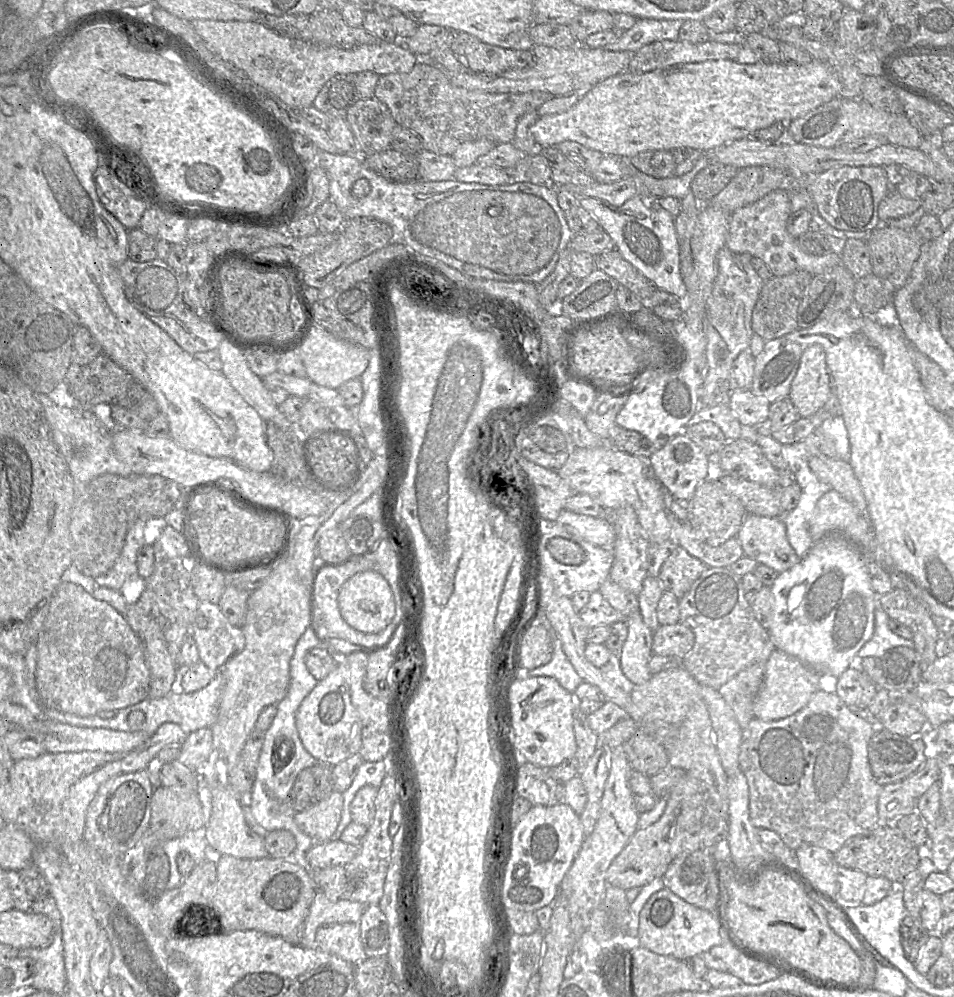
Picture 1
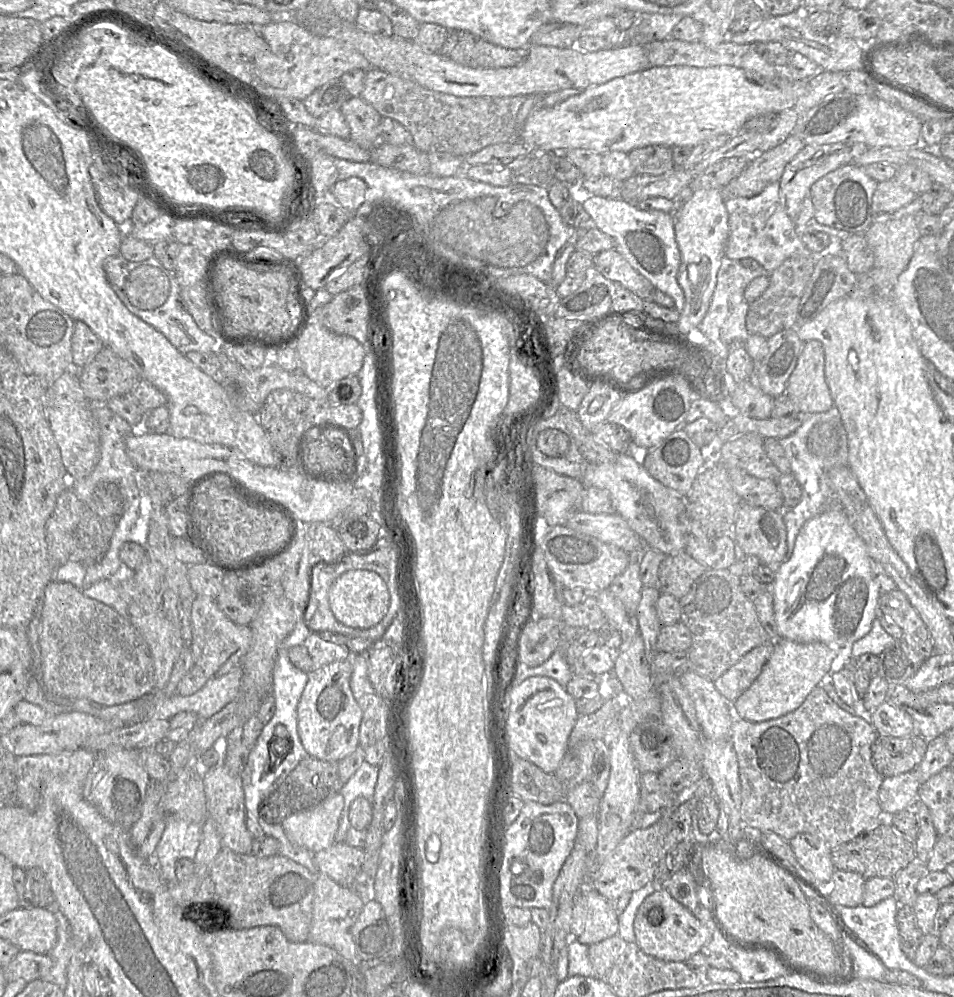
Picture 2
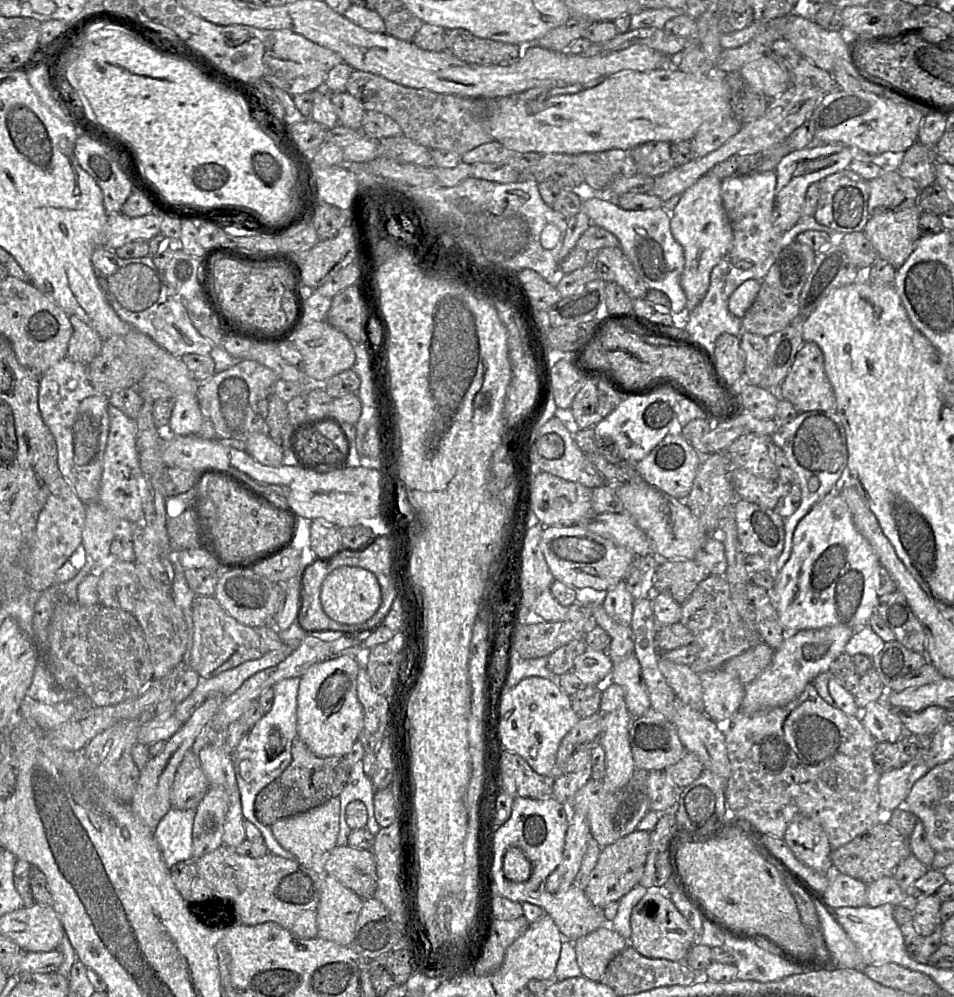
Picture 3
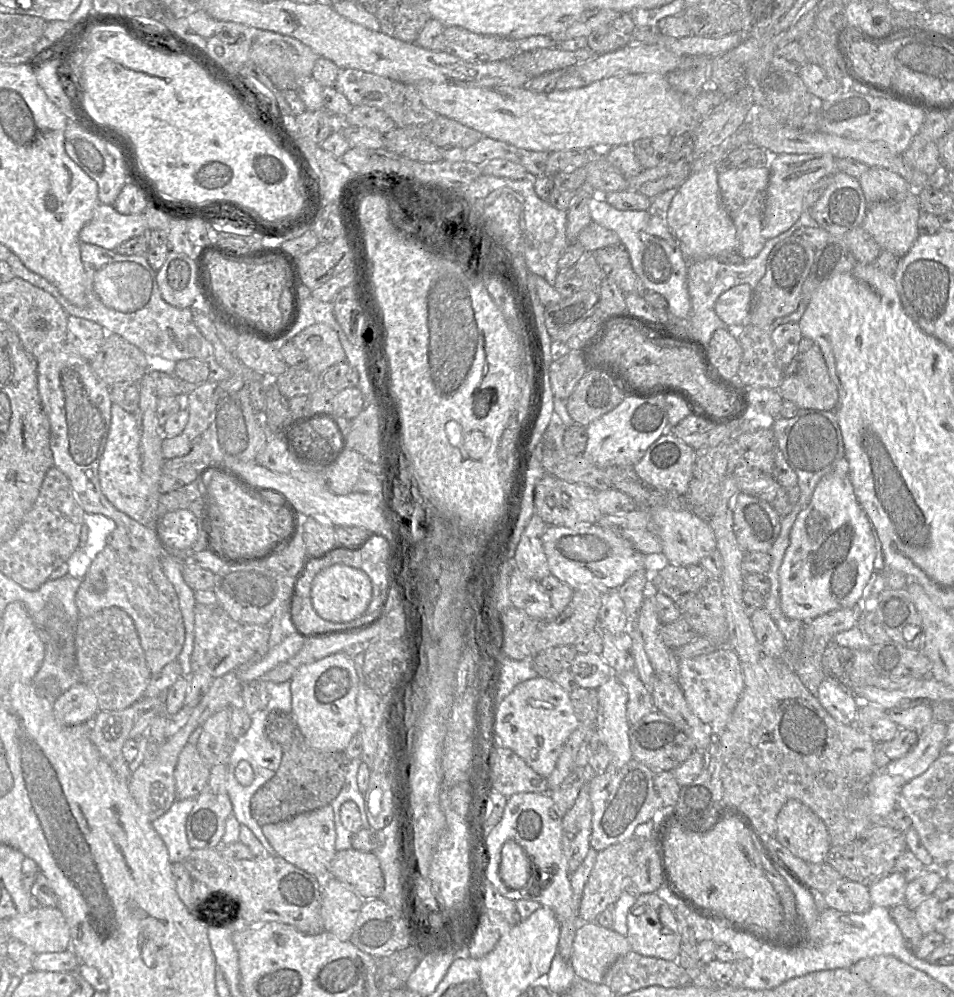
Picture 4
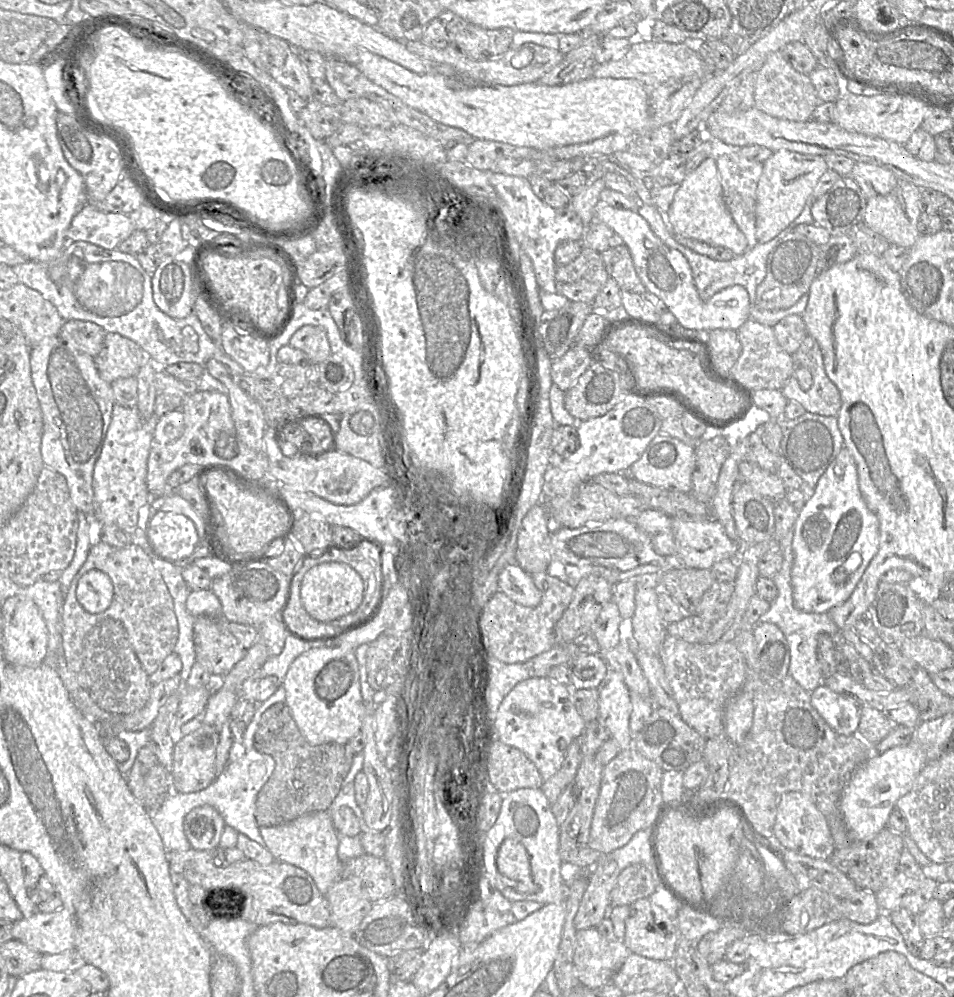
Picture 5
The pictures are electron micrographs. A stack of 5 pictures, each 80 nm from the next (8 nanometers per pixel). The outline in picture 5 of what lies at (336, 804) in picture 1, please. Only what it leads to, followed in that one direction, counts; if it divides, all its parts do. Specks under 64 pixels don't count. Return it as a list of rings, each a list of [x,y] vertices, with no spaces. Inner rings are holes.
[[[328,811],[303,815],[279,826],[260,827],[260,834],[275,860],[292,864],[306,871],[321,894],[326,895],[332,884],[343,876],[344,864],[338,857],[337,831]]]

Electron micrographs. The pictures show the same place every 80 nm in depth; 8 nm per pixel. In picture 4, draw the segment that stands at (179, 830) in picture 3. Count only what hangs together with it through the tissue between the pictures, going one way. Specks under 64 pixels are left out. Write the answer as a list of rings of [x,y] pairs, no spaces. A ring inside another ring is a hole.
[[[196,797],[176,799],[169,810],[152,822],[152,826],[163,840],[171,863],[181,863],[192,851],[186,834],[186,821]]]

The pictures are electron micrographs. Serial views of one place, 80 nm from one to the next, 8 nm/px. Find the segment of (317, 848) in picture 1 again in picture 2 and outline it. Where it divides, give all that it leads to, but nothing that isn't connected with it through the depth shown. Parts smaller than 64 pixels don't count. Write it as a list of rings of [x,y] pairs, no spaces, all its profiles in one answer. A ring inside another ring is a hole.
[[[335,842],[313,856],[318,873],[327,875],[344,887],[351,887],[361,870],[365,853],[363,849]]]

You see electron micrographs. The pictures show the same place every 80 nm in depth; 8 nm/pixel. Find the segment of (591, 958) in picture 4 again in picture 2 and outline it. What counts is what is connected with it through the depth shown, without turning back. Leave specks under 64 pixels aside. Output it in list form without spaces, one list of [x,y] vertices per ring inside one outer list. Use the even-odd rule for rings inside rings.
[[[618,934],[589,945],[588,954],[593,966],[593,976],[605,979],[613,964],[624,952],[627,942]]]

